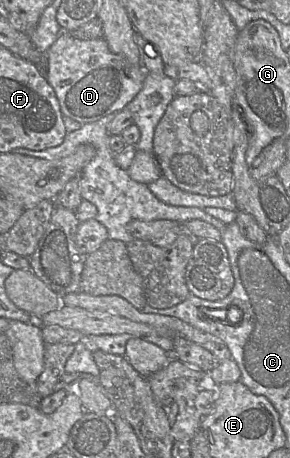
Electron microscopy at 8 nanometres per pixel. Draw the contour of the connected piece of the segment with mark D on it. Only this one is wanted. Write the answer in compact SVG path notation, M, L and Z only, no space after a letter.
M65 31L42 53L37 67L54 89L63 116L81 124L123 110L142 89L149 72L143 64L130 64L122 56L112 53L103 37L80 40Z

